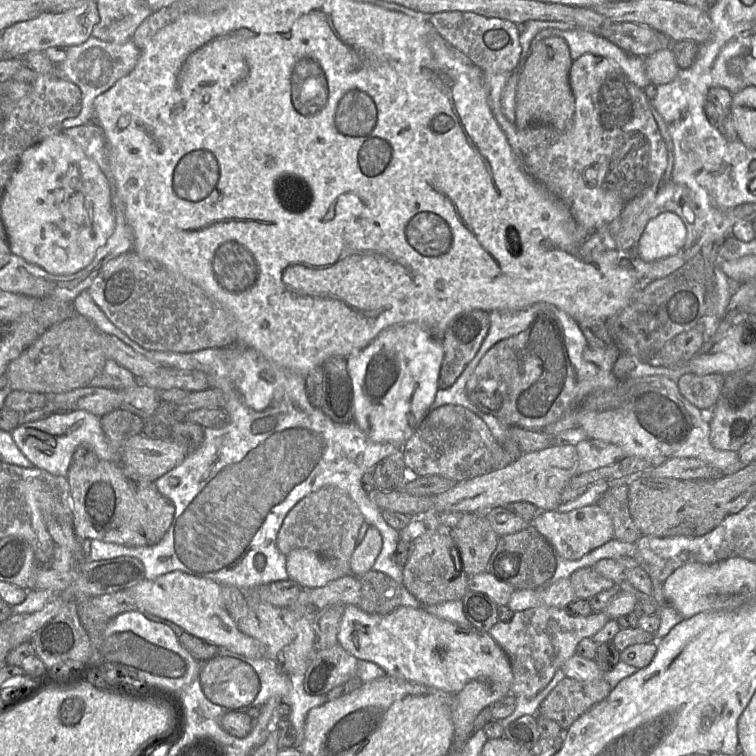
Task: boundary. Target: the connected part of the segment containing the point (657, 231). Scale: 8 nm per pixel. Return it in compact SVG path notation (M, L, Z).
M665 212L646 225L638 242L638 254L644 262L675 255L686 239L686 228L674 213Z

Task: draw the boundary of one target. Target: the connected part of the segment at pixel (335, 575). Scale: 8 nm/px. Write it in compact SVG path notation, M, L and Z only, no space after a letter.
M306 548L292 550L286 556L286 568L288 579L302 588L323 587L343 576L326 558Z

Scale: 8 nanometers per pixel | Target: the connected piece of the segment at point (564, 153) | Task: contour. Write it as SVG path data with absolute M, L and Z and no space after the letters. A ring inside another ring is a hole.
M584 54L572 62L569 83L575 105L571 128L559 132L542 123L518 128L515 154L526 174L563 201L583 229L596 232L610 224L620 227L624 222L635 220L662 184L668 164L665 142L651 111L650 100L615 62Z

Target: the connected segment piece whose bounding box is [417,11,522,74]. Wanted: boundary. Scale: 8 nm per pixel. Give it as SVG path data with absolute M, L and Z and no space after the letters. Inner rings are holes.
M448 11L448 12L437 12L437 13L433 13L433 14L423 14L420 12L417 12L419 14L421 14L422 17L424 17L425 19L427 19L437 30L437 32L439 34L441 34L452 46L454 46L455 48L457 48L460 52L462 52L464 55L466 55L469 60L471 61L472 64L474 64L475 66L477 66L483 74L488 74L488 73L501 73L501 72L511 72L513 69L516 68L519 59L521 57L521 52L522 52L522 48L521 45L519 43L519 30L518 30L518 25L505 20L505 19L500 19L500 18L488 18L488 17L484 17L472 12L463 12L463 11Z

